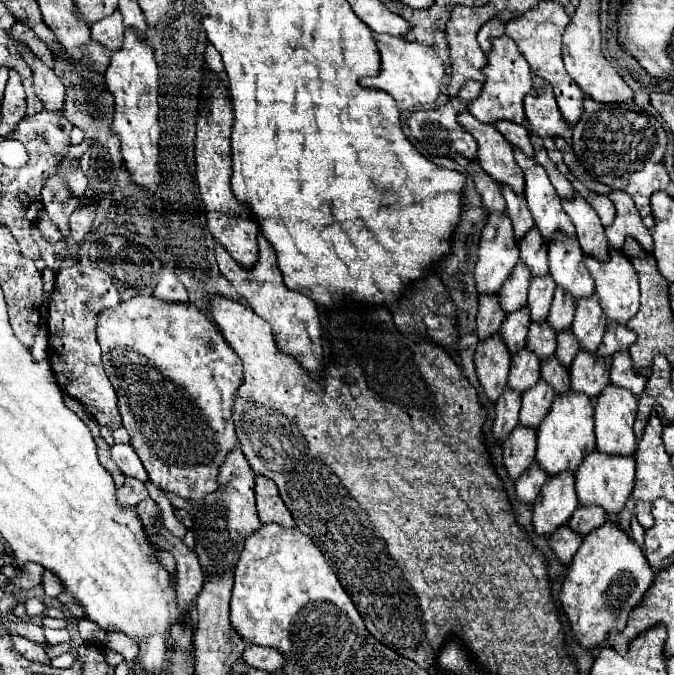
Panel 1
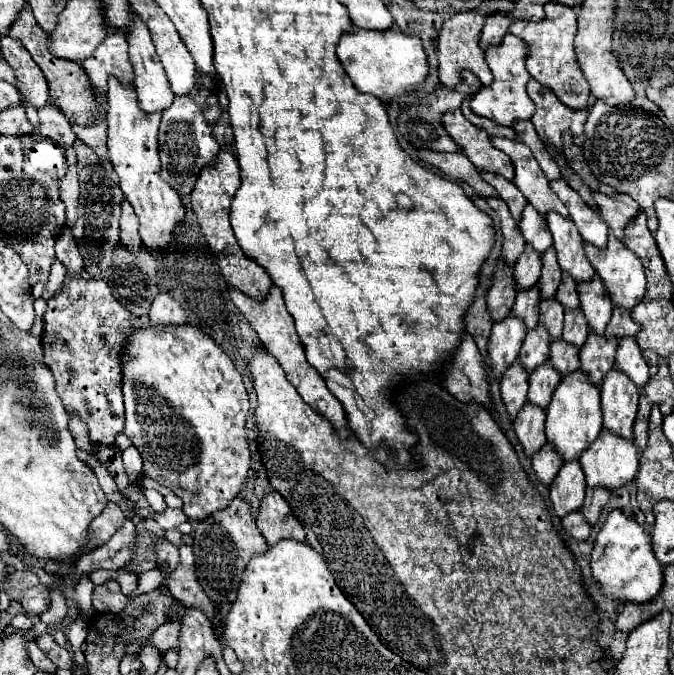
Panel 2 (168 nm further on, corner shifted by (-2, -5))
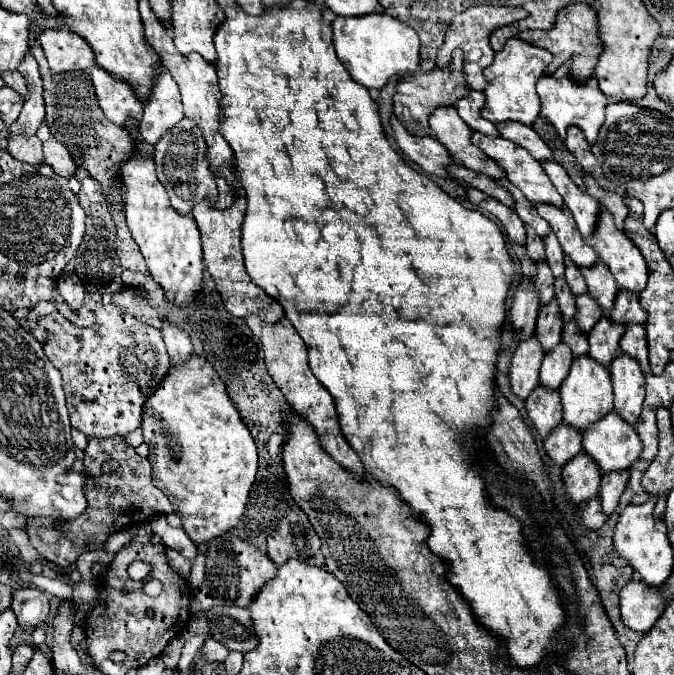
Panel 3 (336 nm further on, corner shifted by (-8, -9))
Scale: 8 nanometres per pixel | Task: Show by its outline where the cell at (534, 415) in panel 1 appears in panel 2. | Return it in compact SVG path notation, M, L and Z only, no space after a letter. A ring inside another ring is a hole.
M544 361L540 367L536 367L536 371L530 373L528 401L546 409L558 383L560 383L560 373L556 371L556 367L552 367L552 363Z

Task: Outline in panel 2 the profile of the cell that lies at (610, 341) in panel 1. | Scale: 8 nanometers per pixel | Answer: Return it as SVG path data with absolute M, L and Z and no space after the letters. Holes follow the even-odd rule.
M616 307L612 313L612 319L606 327L608 337L624 337L624 335L636 335L640 331L638 323L630 317L630 311L622 311L622 307Z

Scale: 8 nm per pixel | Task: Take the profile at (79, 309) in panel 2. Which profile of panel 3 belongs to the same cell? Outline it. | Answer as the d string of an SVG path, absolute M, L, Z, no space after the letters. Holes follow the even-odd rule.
M98 305L96 323L92 327L78 327L60 313L44 315L38 325L48 331L44 345L46 357L62 373L62 387L66 393L66 407L72 427L92 437L126 435L140 427L142 403L146 395L158 387L162 375L170 367L162 335L156 327L142 323L118 305Z

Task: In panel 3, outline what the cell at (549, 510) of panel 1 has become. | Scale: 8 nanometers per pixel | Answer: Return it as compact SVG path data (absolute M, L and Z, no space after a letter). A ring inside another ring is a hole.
M584 451L562 467L564 493L572 505L580 505L596 497L600 479L602 475L598 475L598 467L594 467L594 461Z

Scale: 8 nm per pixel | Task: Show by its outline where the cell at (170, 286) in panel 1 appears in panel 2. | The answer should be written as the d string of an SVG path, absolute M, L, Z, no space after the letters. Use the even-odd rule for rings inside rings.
M158 293L156 295L156 299L152 301L148 319L150 319L152 327L156 327L156 329L186 325L186 313L184 313L184 309L168 293Z

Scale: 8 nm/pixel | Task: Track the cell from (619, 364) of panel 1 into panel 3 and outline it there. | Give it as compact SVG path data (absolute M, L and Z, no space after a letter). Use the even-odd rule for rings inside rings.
M628 325L626 333L620 339L620 349L622 353L638 359L644 375L650 375L650 365L648 365L648 347L646 347L646 331L644 325Z

